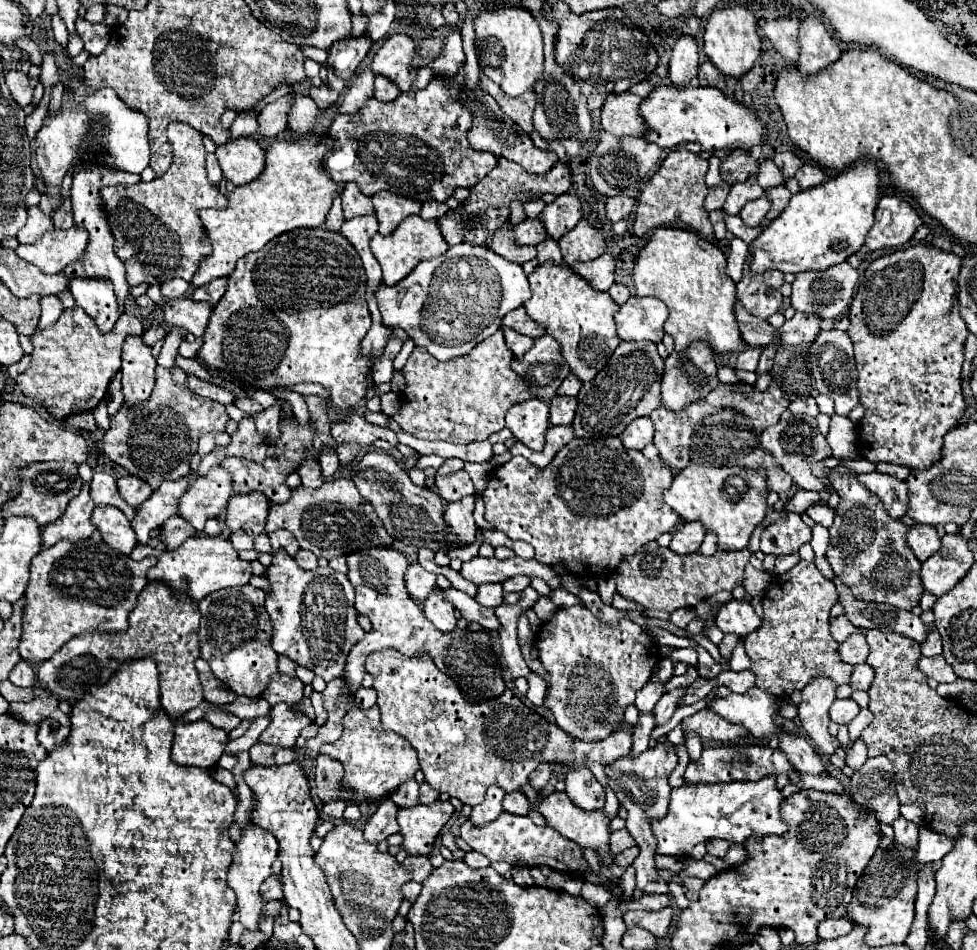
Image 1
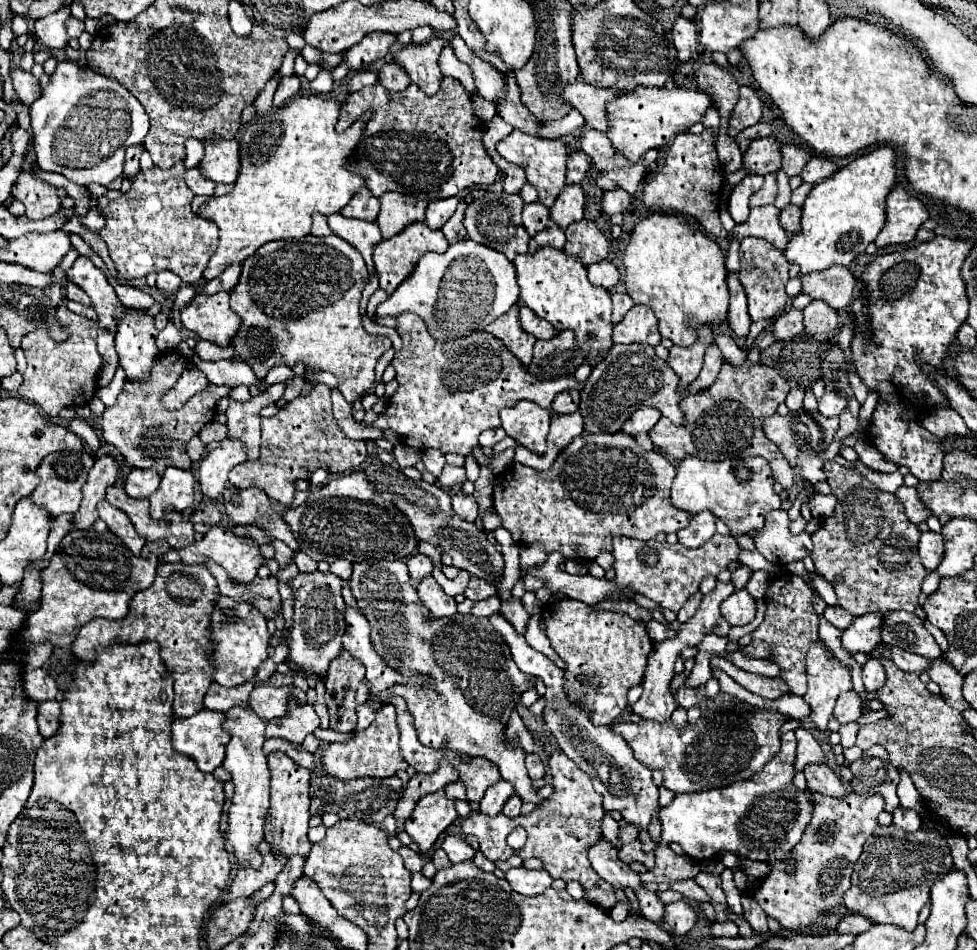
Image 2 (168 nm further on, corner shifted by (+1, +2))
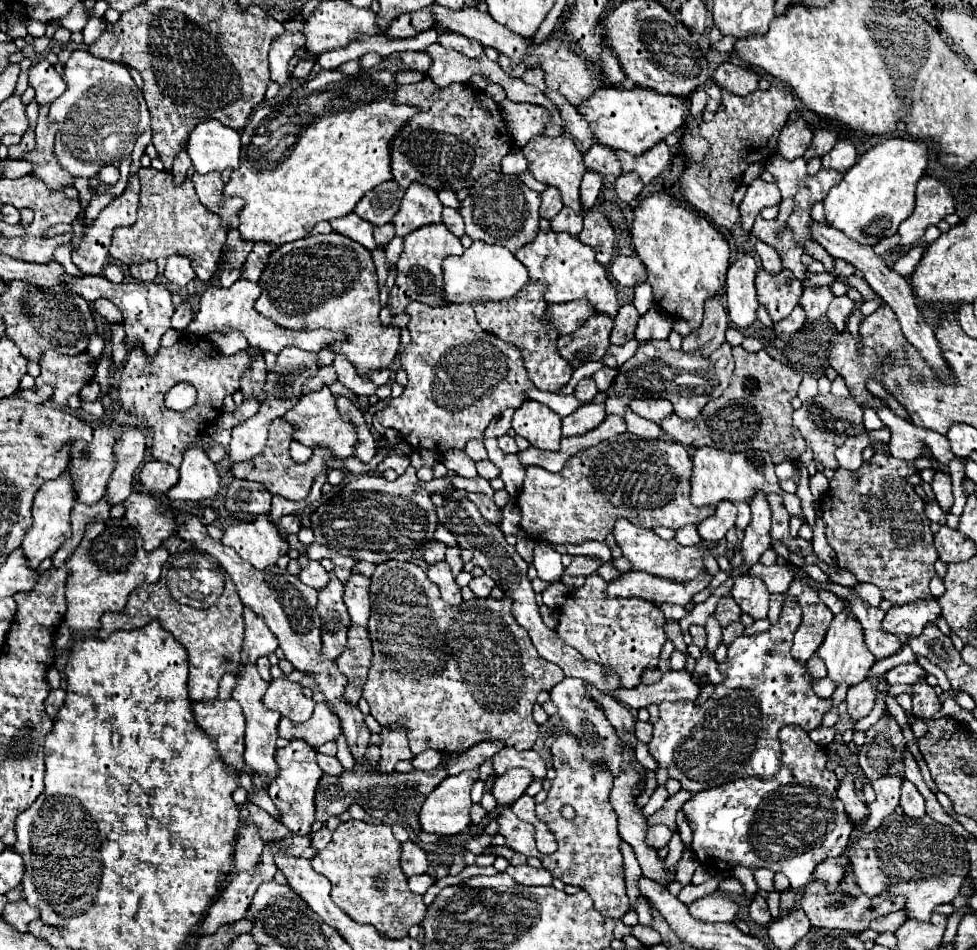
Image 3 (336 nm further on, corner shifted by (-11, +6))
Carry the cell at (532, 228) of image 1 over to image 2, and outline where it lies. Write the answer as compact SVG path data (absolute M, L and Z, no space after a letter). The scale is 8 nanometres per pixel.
M530 203L530 205L524 205L524 211L522 211L522 223L524 223L524 229L530 237L534 237L538 231L542 231L550 221L550 215L548 215L548 207L542 205L542 203Z

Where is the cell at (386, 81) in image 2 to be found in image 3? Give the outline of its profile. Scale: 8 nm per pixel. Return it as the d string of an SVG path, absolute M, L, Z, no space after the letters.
M406 51L406 53L400 55L400 59L402 59L402 63L406 67L410 67L412 71L420 71L420 73L424 73L430 67L430 63L432 63L432 59L428 57L426 51L418 51L418 53Z

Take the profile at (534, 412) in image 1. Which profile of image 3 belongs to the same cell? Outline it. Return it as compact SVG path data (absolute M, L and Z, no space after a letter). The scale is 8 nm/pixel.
M524 401L516 409L512 417L512 429L530 441L532 447L548 451L558 451L560 447L560 417L538 401Z

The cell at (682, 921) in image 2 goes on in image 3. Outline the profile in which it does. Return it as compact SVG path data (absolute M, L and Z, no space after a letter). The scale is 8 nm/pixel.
M714 893L714 895L708 895L708 897L702 897L694 903L688 905L690 913L696 917L696 919L702 919L702 921L720 921L720 923L732 923L738 915L738 903L732 901L728 895L720 895L720 893Z

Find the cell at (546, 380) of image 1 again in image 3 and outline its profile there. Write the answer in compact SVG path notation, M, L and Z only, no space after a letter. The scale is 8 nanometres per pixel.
M592 315L580 329L558 339L558 353L576 369L588 361L600 361L610 347L610 331L614 321L608 315Z

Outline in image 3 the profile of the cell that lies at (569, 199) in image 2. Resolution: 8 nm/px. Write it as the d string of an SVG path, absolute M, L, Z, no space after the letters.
M586 171L584 179L582 179L582 187L580 187L580 197L582 197L582 205L586 209L590 209L596 203L596 197L600 193L602 187L602 175L596 171Z

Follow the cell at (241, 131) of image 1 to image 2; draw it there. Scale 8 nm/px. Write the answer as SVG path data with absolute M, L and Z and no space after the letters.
M270 79L268 85L266 85L266 89L264 89L264 91L256 97L256 101L254 101L256 113L266 113L266 111L272 107L272 97L274 97L276 87L278 87L278 79Z

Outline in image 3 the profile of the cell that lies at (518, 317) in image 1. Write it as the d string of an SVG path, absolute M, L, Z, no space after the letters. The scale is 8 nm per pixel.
M578 299L578 301L570 301L570 303L550 305L546 319L550 323L554 323L554 327L558 329L560 335L566 335L566 333L574 333L578 327L582 327L584 321L588 317L592 317L594 313L596 313L596 309L590 305L590 301Z

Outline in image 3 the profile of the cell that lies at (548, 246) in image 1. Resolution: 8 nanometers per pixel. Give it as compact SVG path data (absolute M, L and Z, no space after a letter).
M562 207L562 211L550 223L552 223L552 229L556 233L566 231L566 233L570 233L570 235L576 237L582 231L582 215L578 215L570 207Z

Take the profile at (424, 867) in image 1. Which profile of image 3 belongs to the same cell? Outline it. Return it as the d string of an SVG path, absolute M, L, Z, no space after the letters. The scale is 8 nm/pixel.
M412 841L402 843L402 849L400 849L400 867L402 867L406 877L426 873L426 869L428 869L426 853L416 843L412 843Z

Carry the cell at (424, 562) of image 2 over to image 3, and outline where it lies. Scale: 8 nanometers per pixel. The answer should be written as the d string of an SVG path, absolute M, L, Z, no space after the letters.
M430 541L426 551L424 551L424 559L428 565L434 565L438 561L444 559L444 551L446 551L446 545L444 543L438 543L438 541Z

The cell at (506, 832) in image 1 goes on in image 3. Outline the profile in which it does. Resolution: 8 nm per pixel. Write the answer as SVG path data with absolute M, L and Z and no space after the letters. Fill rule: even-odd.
M572 733L560 735L552 747L552 765L556 769L556 779L548 791L548 799L536 805L536 817L544 821L556 837L558 851L552 855L542 855L534 843L534 827L526 821L520 821L512 809L504 809L500 813L500 829L498 833L506 837L506 845L526 857L538 857L542 867L552 873L554 879L562 883L576 885L590 893L596 903L596 911L606 917L622 919L630 909L630 901L624 887L624 865L622 853L618 847L618 827L616 827L616 813L610 805L610 789L612 789L612 773L598 765L584 759L584 751L578 739ZM562 805L572 805L576 817L572 821L560 815Z

